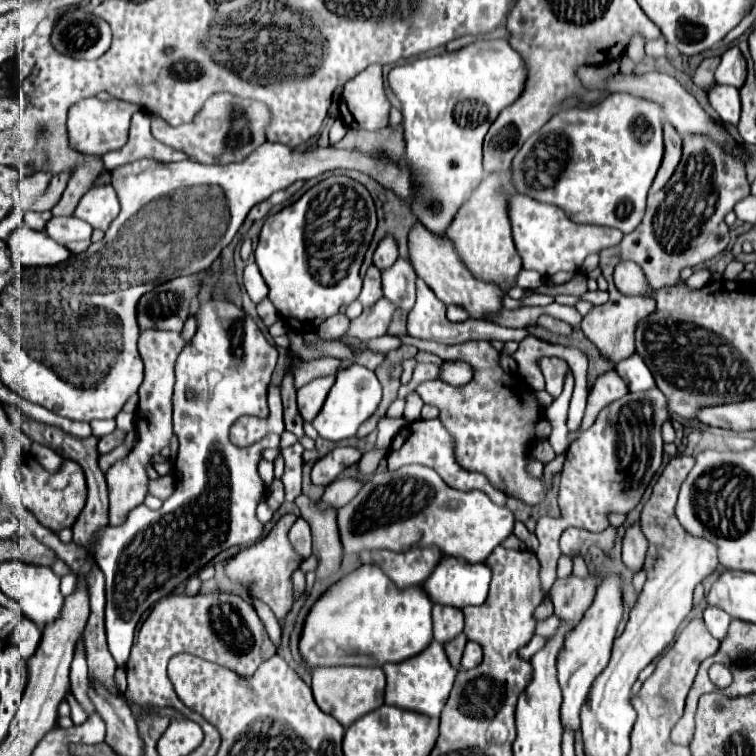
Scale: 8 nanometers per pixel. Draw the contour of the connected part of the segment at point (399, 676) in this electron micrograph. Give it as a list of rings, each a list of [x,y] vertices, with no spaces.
[[[433,641],[423,653],[403,661],[403,663],[387,663],[383,667],[385,675],[387,675],[387,689],[385,689],[385,703],[387,705],[395,705],[401,709],[409,709],[409,711],[417,711],[429,717],[439,717],[449,691],[455,683],[455,675],[457,669],[449,663],[445,649],[441,643]]]

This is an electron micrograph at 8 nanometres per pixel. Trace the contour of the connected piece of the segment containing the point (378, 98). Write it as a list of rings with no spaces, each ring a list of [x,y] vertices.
[[[369,65],[355,79],[345,83],[339,111],[341,121],[351,129],[377,131],[389,123],[389,101],[383,93],[383,75],[379,65]]]

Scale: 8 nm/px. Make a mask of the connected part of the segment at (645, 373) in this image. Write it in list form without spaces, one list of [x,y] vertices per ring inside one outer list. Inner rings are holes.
[[[633,353],[631,357],[627,357],[627,361],[619,363],[619,369],[615,369],[623,381],[627,383],[631,393],[643,393],[655,387],[655,379],[651,375],[651,371],[647,369],[647,365],[643,363],[643,359]]]

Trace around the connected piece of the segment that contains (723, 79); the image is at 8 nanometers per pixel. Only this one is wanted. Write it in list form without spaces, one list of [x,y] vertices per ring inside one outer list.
[[[731,47],[721,55],[721,61],[715,69],[715,81],[717,83],[725,83],[725,85],[733,85],[733,87],[741,87],[747,75],[747,65],[745,59],[739,51],[739,47]]]

